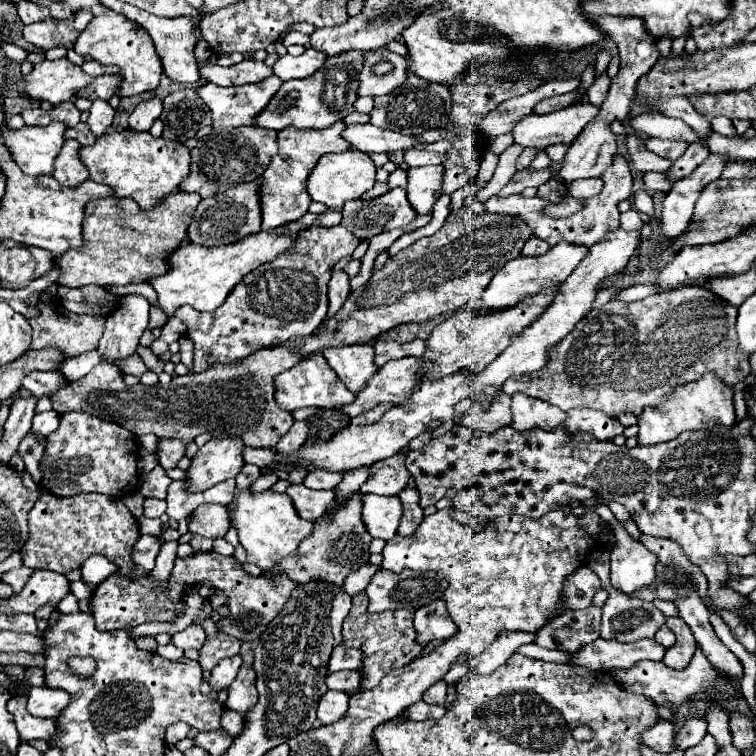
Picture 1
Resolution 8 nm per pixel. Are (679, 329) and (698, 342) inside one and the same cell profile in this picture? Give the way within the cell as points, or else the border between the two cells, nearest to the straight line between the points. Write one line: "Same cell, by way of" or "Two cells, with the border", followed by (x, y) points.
Same cell, by way of (690, 334)

